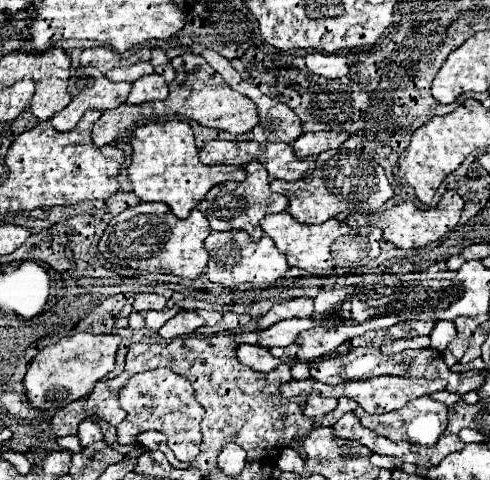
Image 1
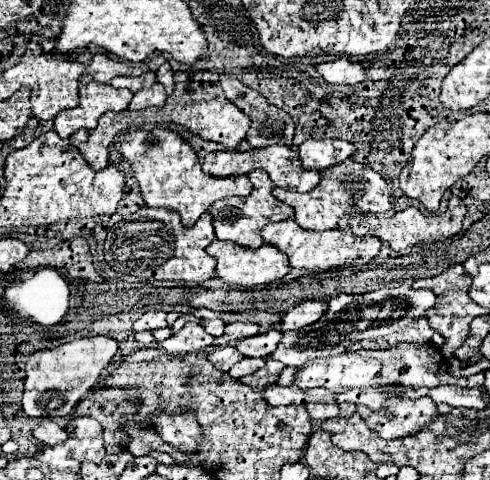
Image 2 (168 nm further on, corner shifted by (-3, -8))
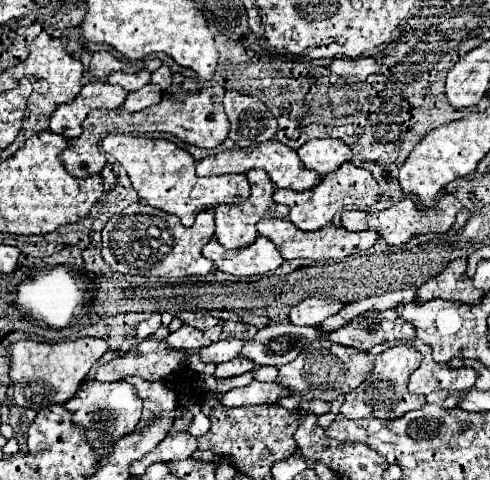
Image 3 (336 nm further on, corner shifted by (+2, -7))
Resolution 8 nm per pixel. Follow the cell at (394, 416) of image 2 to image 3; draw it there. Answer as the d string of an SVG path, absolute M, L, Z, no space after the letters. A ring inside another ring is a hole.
M400 345L400 347L390 347L390 349L382 351L378 355L378 359L374 361L372 373L360 383L360 387L356 387L354 391L350 391L346 395L346 401L340 407L340 413L346 415L348 419L378 417L378 419L388 421L388 419L398 419L398 417L406 415L406 411L414 411L414 409L422 407L426 403L426 397L410 395L406 389L408 377L414 371L414 367L420 365L420 361L422 361L422 355L412 345ZM398 395L406 395L406 403L404 403L404 399L400 401Z

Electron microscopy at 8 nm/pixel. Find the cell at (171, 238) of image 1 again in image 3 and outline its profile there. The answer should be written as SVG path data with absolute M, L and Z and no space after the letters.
M146 203L128 205L122 213L110 217L102 229L102 257L112 271L130 275L154 275L164 279L208 275L214 263L202 257L202 247L214 237L214 213L202 211L192 227L184 227L176 215L164 213Z

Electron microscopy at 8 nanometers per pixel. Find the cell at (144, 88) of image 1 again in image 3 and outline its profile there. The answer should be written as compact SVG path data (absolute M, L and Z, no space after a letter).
M148 83L146 87L142 87L140 91L134 91L134 93L128 93L128 99L124 101L124 109L126 111L142 111L150 105L156 105L160 103L162 99L162 89L154 83Z

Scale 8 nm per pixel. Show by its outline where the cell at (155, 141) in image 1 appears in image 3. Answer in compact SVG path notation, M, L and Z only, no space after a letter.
M112 133L102 139L102 147L126 169L140 199L166 213L174 213L186 227L190 227L194 217L204 209L214 209L220 203L244 203L250 197L250 185L244 173L200 179L195 173L196 161L192 155L166 139Z

